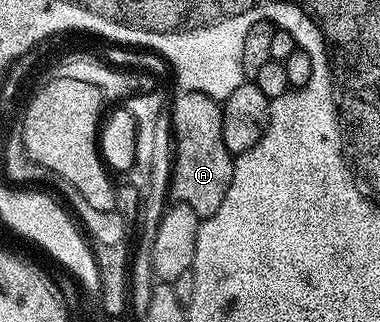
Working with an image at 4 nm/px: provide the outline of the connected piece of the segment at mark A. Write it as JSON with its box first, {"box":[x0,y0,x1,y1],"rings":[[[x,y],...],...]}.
{"box":[170,91,234,218],"rings":[[[177,91],[176,101],[171,101],[171,139],[174,141],[174,157],[172,160],[170,196],[173,201],[190,206],[194,214],[207,218],[222,206],[222,198],[232,185],[234,174],[234,157],[226,150],[226,142],[222,142],[222,107],[214,98],[201,92]]]}

